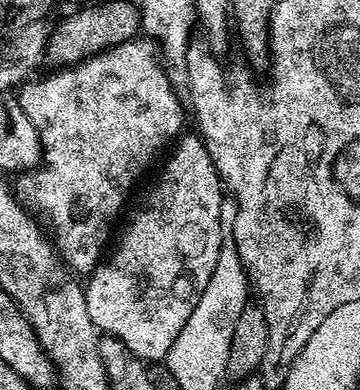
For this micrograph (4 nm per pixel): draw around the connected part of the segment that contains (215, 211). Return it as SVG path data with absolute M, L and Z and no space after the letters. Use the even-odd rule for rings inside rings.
M181 135L175 141L152 192L146 193L144 201L129 214L116 249L107 253L108 261L106 256L103 262L97 263L87 277L88 284L83 285L92 325L104 336L121 340L133 356L145 362L160 362L167 357L174 338L178 338L182 326L186 326L186 318L190 318L202 290L206 290L206 282L210 282L210 274L214 274L214 266L220 261L222 181L204 148L204 141L199 135L191 135Z

